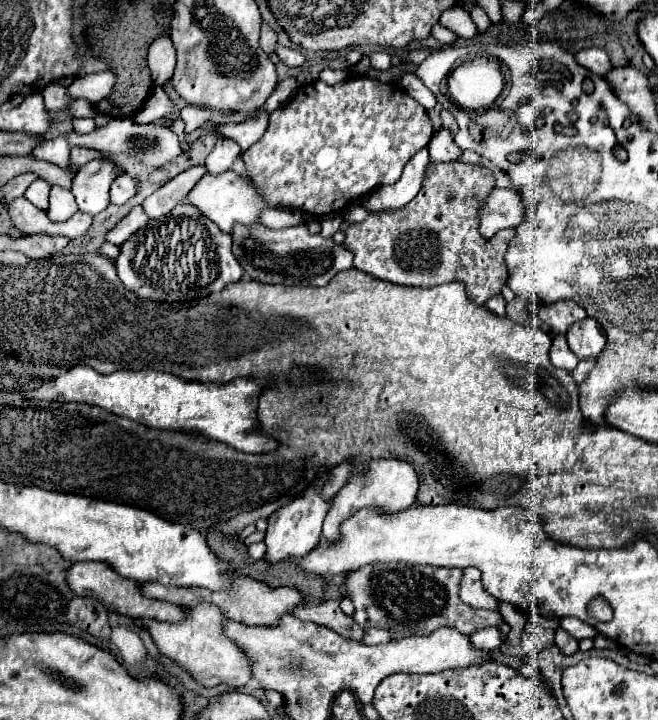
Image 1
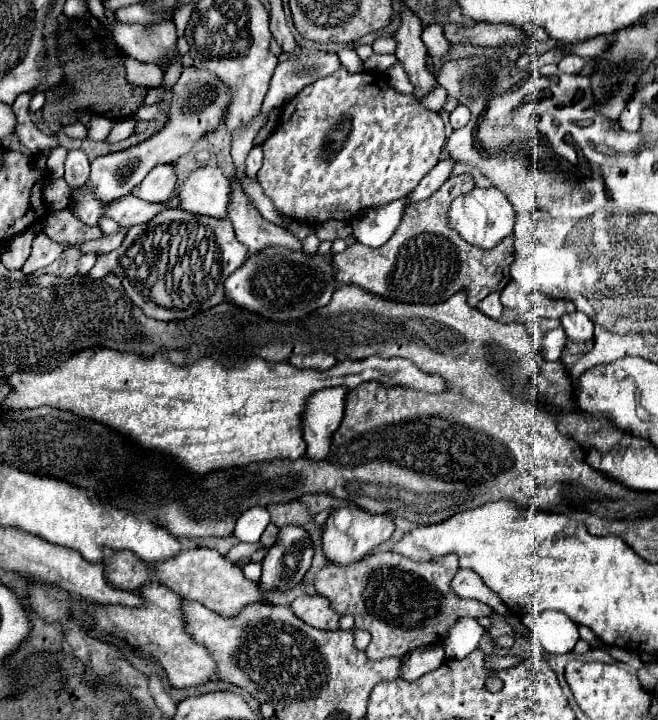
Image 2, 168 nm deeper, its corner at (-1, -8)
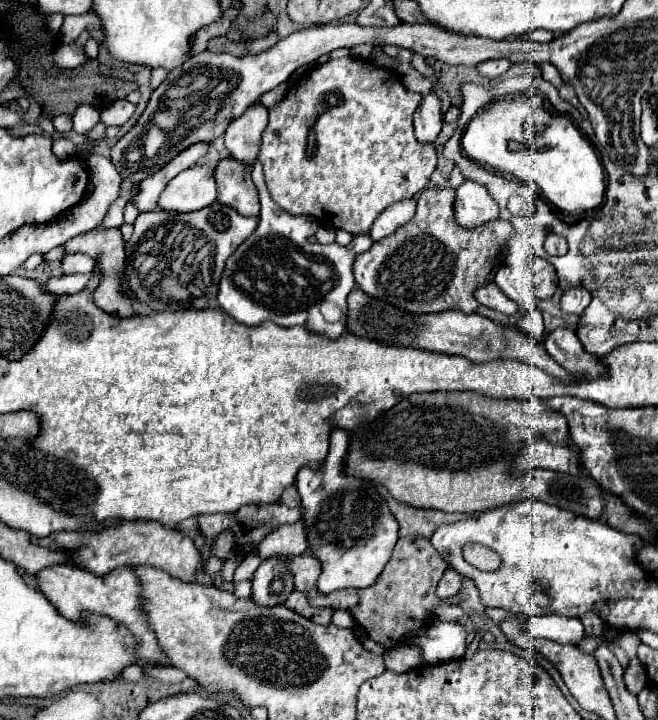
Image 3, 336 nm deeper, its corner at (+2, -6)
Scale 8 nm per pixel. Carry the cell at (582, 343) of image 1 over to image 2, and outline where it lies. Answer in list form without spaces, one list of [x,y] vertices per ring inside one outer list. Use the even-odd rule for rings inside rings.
[[[575,310],[567,316],[561,318],[561,326],[565,330],[565,334],[571,338],[571,340],[591,340],[593,338],[593,322],[587,314]]]

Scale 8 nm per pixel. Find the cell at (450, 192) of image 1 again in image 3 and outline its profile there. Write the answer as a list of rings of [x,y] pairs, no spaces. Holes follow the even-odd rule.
[[[426,188],[420,192],[416,216],[354,258],[356,286],[368,296],[414,314],[438,314],[446,310],[474,314],[478,308],[474,290],[494,280],[514,230],[510,222],[480,226],[480,230],[460,230],[452,222],[454,196],[454,188]]]

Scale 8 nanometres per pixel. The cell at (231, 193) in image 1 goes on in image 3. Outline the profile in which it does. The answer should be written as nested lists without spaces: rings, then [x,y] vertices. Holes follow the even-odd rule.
[[[192,166],[180,172],[162,192],[158,206],[172,212],[196,212],[218,200],[214,170],[210,166]]]

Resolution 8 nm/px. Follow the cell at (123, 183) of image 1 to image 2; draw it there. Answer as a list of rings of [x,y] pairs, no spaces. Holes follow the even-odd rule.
[[[159,164],[147,174],[147,178],[135,188],[135,196],[147,202],[165,204],[171,198],[171,192],[177,188],[177,172],[173,164]]]

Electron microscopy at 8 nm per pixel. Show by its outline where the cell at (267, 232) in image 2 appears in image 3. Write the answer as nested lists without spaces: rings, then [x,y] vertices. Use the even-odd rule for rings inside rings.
[[[224,158],[216,166],[216,184],[218,184],[218,202],[230,208],[236,208],[238,214],[258,218],[260,204],[258,192],[250,178],[250,166],[236,158]]]

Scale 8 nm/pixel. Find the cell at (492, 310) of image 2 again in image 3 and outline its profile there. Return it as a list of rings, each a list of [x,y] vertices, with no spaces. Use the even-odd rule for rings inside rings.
[[[496,284],[482,286],[480,290],[476,290],[474,296],[476,296],[478,304],[482,304],[482,306],[486,306],[486,308],[492,308],[492,310],[498,310],[498,312],[502,312],[502,314],[514,314],[516,308],[518,308],[510,298],[506,298],[506,296],[496,288]]]

